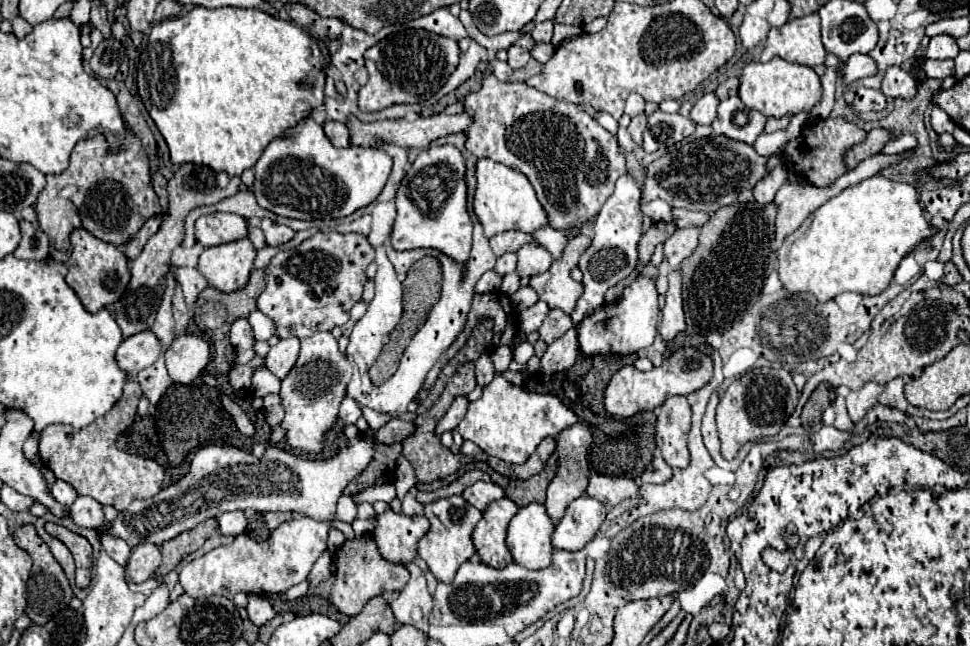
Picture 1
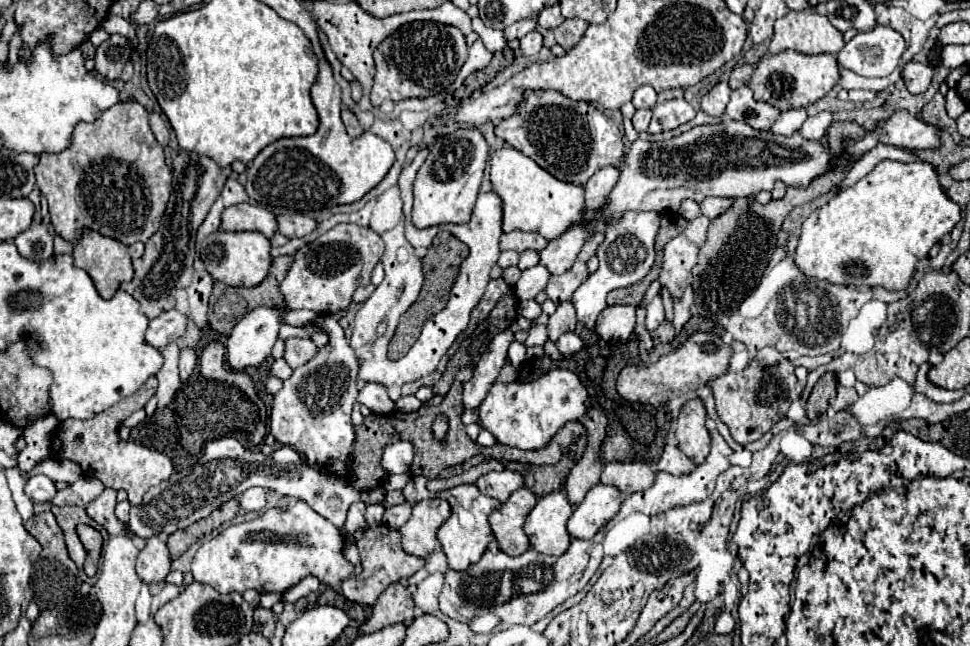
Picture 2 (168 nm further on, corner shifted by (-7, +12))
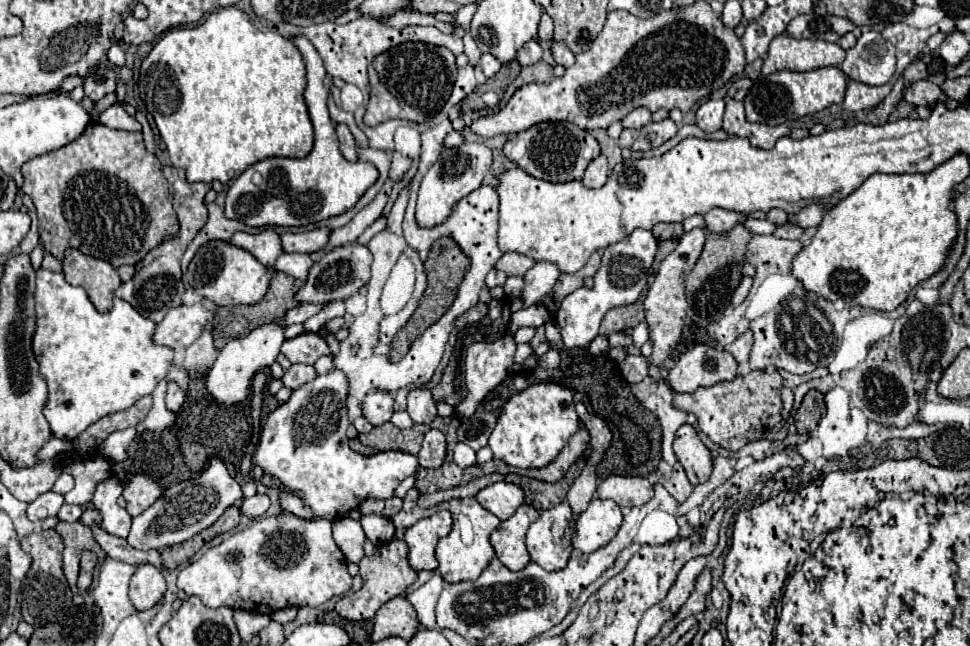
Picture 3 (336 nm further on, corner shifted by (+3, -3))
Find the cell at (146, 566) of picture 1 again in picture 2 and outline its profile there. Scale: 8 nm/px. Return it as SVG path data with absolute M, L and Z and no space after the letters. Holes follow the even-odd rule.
M160 537L146 539L146 545L138 555L136 573L142 577L144 583L164 581L164 577L170 573L168 547Z

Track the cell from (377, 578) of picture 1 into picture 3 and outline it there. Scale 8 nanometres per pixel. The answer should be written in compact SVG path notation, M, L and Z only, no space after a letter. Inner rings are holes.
M392 540L392 542L384 544L384 546L378 546L378 548L376 548L376 554L374 554L372 558L364 556L358 566L360 566L360 574L362 574L362 578L364 578L362 590L358 590L358 592L354 592L354 594L348 594L348 596L342 596L342 598L336 602L336 612L338 612L342 618L346 618L346 620L358 620L358 622L362 622L362 620L374 618L376 610L378 610L384 602L388 602L388 600L392 600L392 598L404 594L406 588L408 588L408 586L416 580L416 576L418 576L416 570L412 570L410 564L408 564L408 546L406 546L404 540Z

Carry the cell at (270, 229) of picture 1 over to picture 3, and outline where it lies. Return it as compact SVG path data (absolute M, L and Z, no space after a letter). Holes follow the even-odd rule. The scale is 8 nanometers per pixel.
M318 228L310 232L286 232L282 234L282 246L284 252L318 252L328 244L330 230L328 228Z

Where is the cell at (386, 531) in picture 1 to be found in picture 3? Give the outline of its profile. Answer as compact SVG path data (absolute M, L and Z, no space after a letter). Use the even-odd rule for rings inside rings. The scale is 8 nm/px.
M440 510L434 516L422 518L414 526L406 530L404 542L408 544L408 562L414 570L436 570L436 544L440 538L448 536L452 530L452 514L448 510Z

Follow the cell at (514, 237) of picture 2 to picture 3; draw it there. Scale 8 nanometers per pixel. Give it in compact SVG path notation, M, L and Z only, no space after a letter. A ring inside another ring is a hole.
M508 252L496 262L496 268L506 272L506 276L524 276L532 266L534 266L532 258L516 254L516 252Z

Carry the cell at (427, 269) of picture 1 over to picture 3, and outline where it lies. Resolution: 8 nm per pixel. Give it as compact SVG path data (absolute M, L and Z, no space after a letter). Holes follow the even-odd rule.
M442 236L442 238L438 238L438 240L432 244L432 250L430 250L428 260L426 260L424 266L426 266L426 272L428 272L428 288L426 288L424 298L420 300L416 312L412 314L412 318L410 318L410 320L406 322L406 326L394 336L394 340L392 340L392 344L390 344L390 360L394 360L394 362L396 362L396 360L402 360L402 358L408 354L412 342L414 342L430 324L434 324L436 320L440 320L440 316L452 306L452 302L454 302L454 298L456 298L456 290L458 290L464 274L466 274L468 268L470 268L470 258L460 250L460 246L452 240L452 236Z

